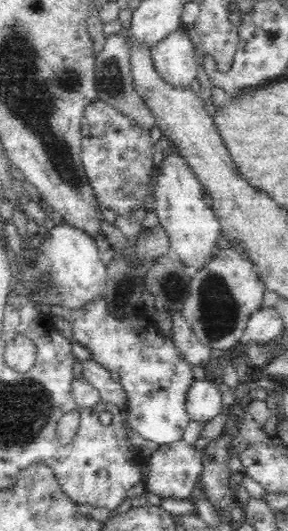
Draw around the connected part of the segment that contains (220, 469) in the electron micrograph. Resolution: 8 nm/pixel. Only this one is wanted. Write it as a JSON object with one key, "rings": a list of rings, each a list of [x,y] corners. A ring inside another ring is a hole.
{"rings":[[[224,436],[220,441],[205,443],[206,449],[202,460],[203,469],[187,499],[192,505],[192,511],[198,513],[198,503],[204,499],[206,503],[215,504],[220,501],[229,490],[227,479],[228,461],[227,444],[229,437]]]}

